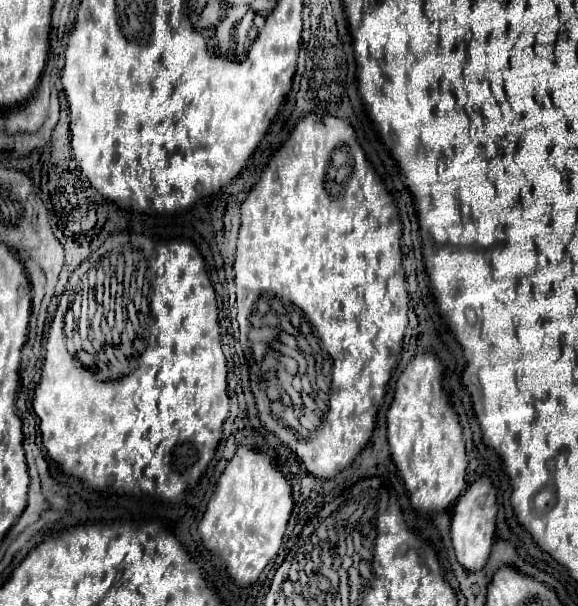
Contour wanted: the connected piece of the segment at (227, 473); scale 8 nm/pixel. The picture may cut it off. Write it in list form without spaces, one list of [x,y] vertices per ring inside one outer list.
[[[240,446],[216,484],[202,522],[198,524],[198,534],[204,546],[224,560],[236,586],[250,586],[278,554],[292,506],[292,488],[276,470],[270,456]]]

